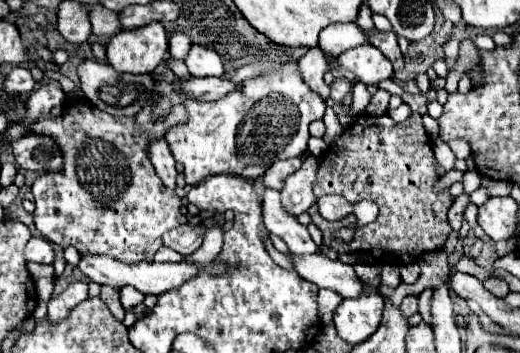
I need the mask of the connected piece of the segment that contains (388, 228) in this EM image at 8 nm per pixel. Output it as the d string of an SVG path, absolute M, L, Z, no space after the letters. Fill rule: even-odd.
M412 113L406 121L394 123L388 115L380 117L356 117L356 125L350 125L338 139L328 147L320 161L320 171L314 181L316 199L328 193L344 195L350 203L372 199L380 213L374 223L356 225L356 217L348 215L336 223L322 219L318 205L308 209L312 223L324 233L324 245L338 249L338 253L358 253L364 251L382 263L406 265L416 261L422 253L438 251L444 247L450 225L446 213L452 205L450 193L438 191L438 173L434 169L434 153L430 139L426 141L426 131L422 127L422 117ZM340 227L352 227L354 239L350 243L338 241L334 231Z

